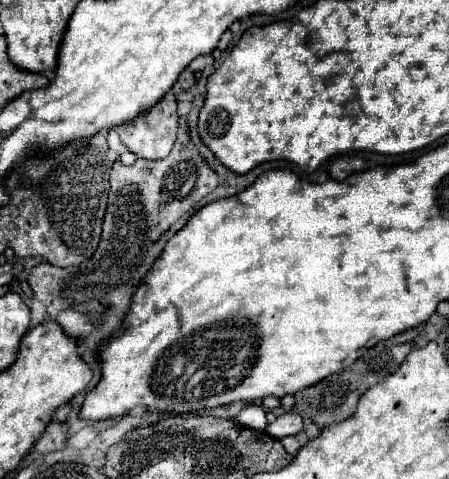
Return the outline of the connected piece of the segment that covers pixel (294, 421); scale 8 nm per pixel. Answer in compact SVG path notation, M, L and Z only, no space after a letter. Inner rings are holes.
M285 412L281 416L277 416L275 420L271 420L265 428L273 438L285 438L291 434L297 434L303 430L303 420L297 412Z

